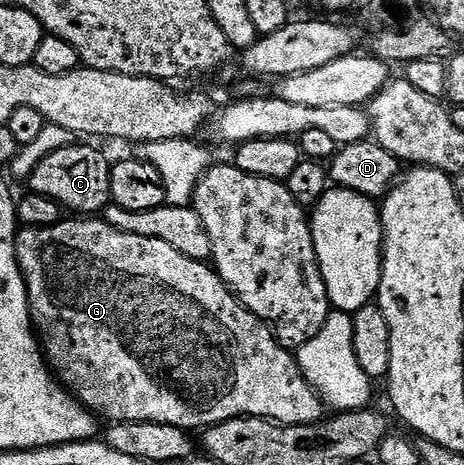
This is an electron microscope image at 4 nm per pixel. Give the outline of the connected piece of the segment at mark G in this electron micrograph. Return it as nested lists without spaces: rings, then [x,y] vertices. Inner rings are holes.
[[[65,218],[50,228],[22,227],[18,231],[16,245],[17,261],[25,275],[29,295],[29,313],[45,359],[62,385],[102,421],[119,424],[163,422],[167,426],[179,426],[186,430],[204,430],[212,424],[227,422],[240,416],[254,416],[272,420],[275,424],[299,426],[317,424],[326,415],[325,405],[321,403],[317,391],[305,381],[305,375],[301,372],[294,353],[277,343],[272,328],[237,301],[236,296],[208,263],[187,258],[187,254],[179,254],[179,250],[167,246],[167,242],[159,242],[159,238],[143,238],[139,234],[115,230],[101,218]]]

